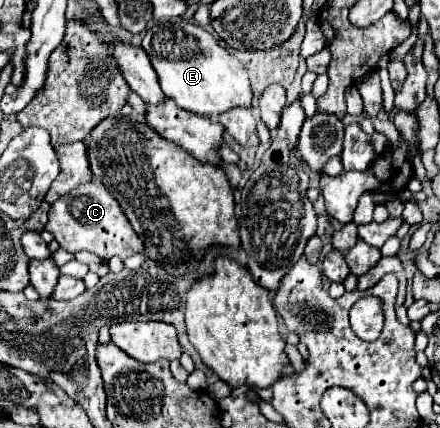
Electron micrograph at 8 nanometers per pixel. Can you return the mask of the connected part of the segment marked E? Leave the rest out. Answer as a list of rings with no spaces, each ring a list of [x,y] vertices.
[[[181,18],[157,22],[145,30],[141,46],[153,62],[163,94],[173,98],[183,110],[199,116],[219,116],[229,108],[251,106],[253,90],[245,66],[221,48],[205,28]]]

